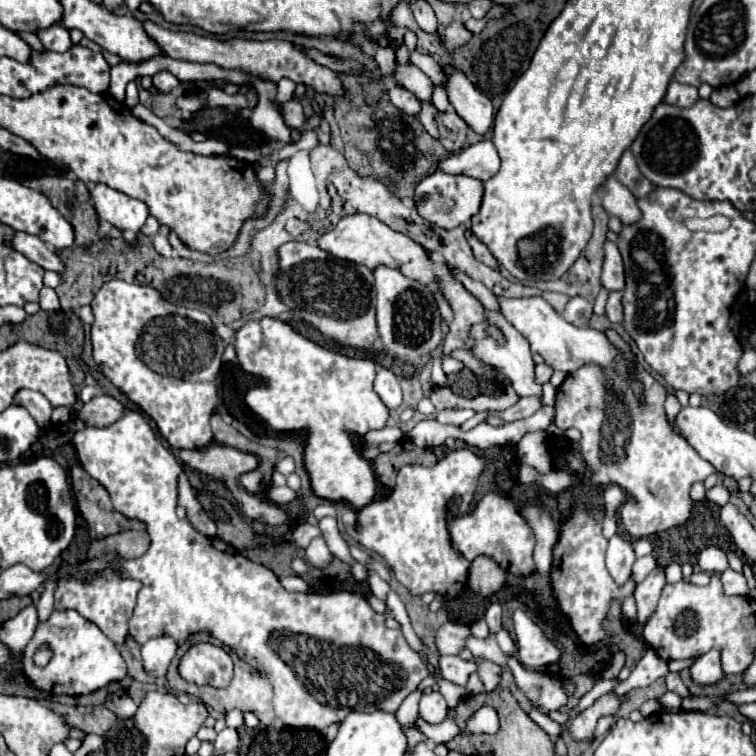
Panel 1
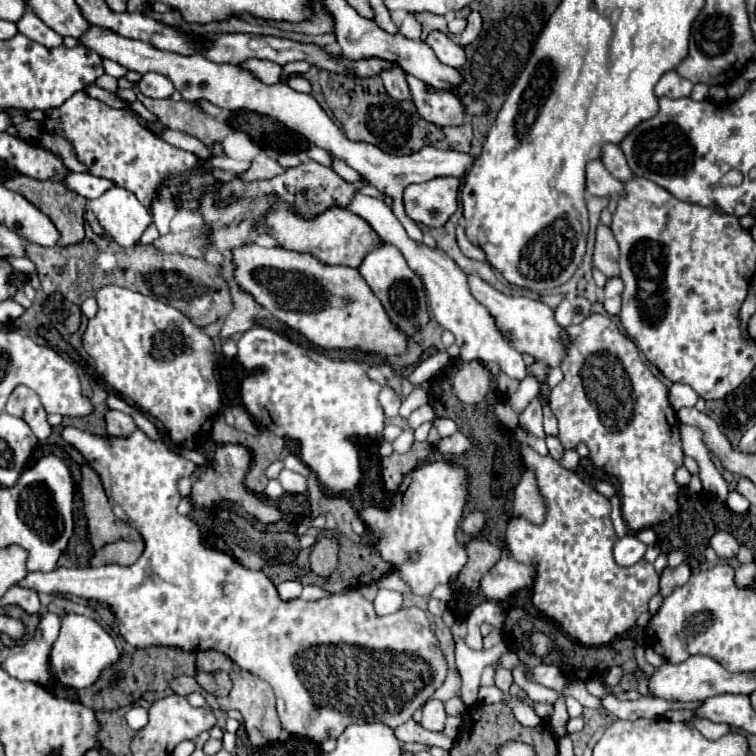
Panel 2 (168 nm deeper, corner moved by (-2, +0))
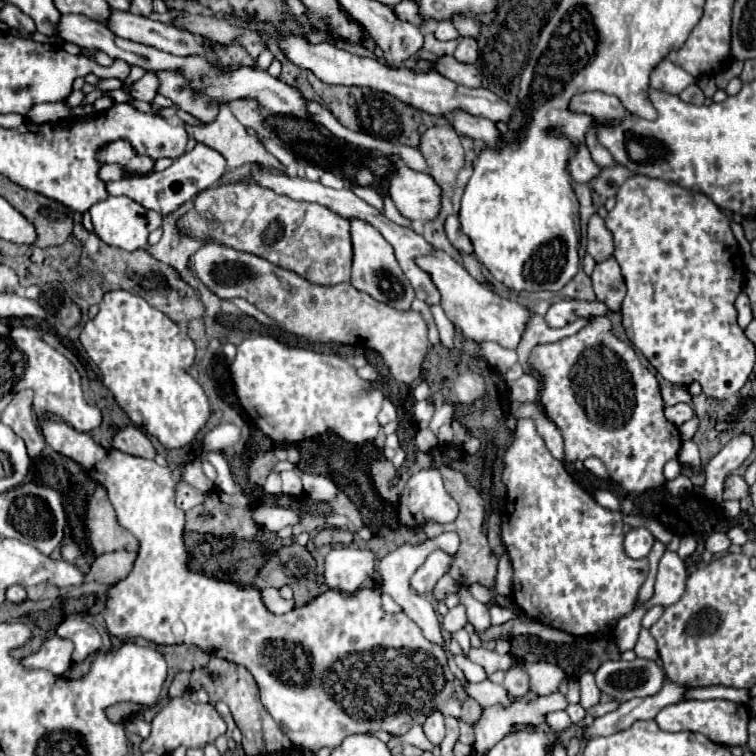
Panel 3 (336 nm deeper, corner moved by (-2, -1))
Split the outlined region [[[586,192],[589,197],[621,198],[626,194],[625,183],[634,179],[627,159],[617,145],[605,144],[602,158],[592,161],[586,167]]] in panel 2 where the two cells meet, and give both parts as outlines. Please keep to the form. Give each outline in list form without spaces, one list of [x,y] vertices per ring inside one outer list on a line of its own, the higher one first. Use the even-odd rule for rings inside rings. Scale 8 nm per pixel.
[[[612,143],[605,144],[600,161],[605,166],[605,169],[609,171],[610,175],[613,175],[613,177],[616,177],[616,179],[619,179],[624,184],[634,179],[634,173],[629,168],[623,150],[617,145]]]
[[[600,160],[592,161],[586,167],[586,192],[589,197],[621,198],[626,194],[625,184],[605,169]]]

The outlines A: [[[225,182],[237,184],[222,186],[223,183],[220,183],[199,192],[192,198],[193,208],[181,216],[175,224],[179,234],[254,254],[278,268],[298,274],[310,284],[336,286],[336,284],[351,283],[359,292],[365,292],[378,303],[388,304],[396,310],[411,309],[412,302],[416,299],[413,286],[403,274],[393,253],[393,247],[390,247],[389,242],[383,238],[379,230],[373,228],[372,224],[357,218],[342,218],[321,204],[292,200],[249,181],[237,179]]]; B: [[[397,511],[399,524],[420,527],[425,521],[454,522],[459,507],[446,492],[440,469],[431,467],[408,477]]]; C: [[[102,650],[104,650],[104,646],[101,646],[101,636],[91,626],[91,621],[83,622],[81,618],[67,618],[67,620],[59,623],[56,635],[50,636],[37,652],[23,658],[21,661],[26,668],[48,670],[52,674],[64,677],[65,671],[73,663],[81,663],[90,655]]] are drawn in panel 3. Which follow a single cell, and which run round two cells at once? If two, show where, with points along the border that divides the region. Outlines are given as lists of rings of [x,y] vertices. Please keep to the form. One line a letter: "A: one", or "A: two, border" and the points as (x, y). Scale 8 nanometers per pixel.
A: two, border (349, 219), (349, 239), (352, 250), (350, 282)
B: one
C: two, border (56, 635), (72, 641), (73, 651), (71, 660), (73, 662)

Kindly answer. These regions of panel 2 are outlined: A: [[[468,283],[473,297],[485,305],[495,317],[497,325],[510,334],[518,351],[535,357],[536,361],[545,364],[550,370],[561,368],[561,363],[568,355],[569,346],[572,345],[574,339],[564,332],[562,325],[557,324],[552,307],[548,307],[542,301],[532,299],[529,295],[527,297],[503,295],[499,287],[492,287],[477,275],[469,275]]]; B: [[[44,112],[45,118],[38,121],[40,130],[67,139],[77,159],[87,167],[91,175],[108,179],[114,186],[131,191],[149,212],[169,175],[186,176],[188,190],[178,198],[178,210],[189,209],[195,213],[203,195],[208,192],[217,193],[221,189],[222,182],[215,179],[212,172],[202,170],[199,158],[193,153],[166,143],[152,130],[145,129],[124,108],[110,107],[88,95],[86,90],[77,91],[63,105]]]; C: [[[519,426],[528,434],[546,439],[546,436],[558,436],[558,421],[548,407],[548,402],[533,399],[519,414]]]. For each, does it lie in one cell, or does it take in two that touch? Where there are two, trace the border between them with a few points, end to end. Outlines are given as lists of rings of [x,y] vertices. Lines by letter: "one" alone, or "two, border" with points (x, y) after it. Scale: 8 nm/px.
A: one
B: one
C: two, border (543, 403), (541, 405), (542, 424), (546, 435)

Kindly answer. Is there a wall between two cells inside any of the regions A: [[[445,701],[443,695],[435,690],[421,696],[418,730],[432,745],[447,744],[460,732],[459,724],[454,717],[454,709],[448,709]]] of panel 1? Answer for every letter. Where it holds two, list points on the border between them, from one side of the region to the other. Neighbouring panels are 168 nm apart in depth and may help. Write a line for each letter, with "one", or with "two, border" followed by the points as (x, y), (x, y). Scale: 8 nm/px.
A: two, border (448, 709), (444, 719), (440, 722), (430, 723), (422, 718), (420, 719)

